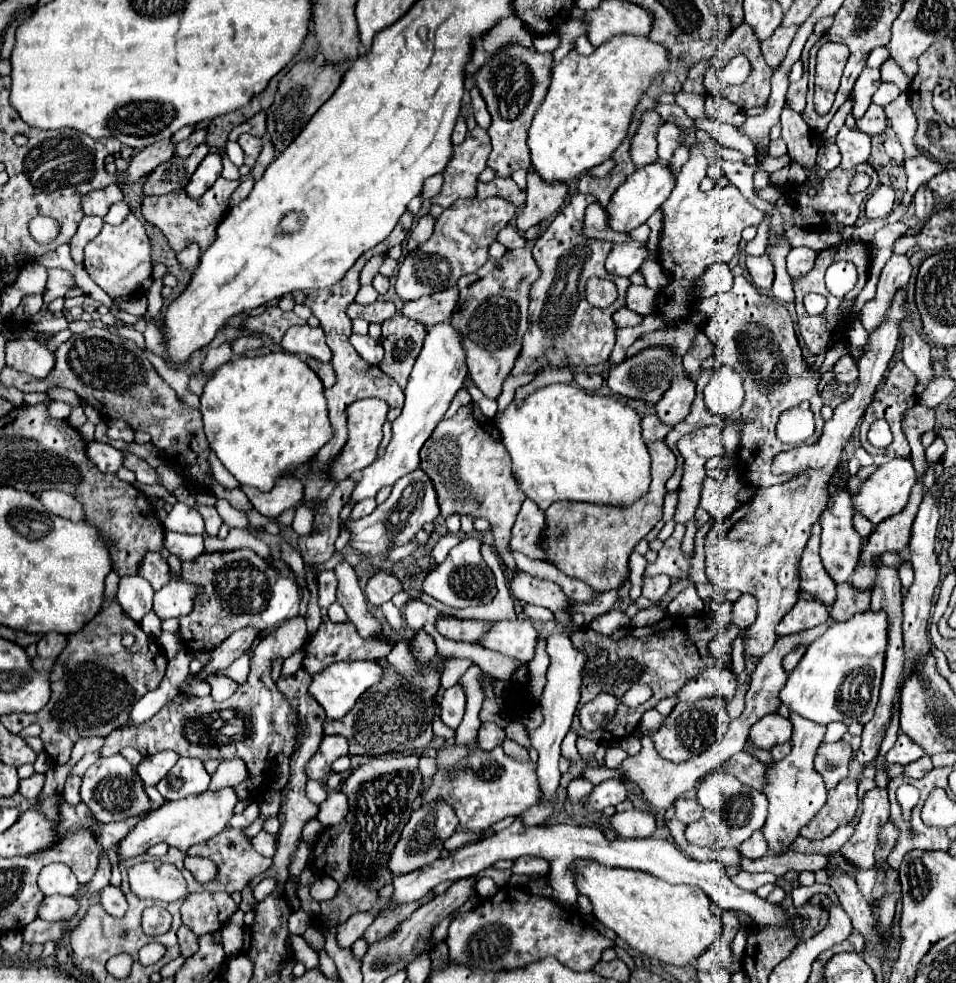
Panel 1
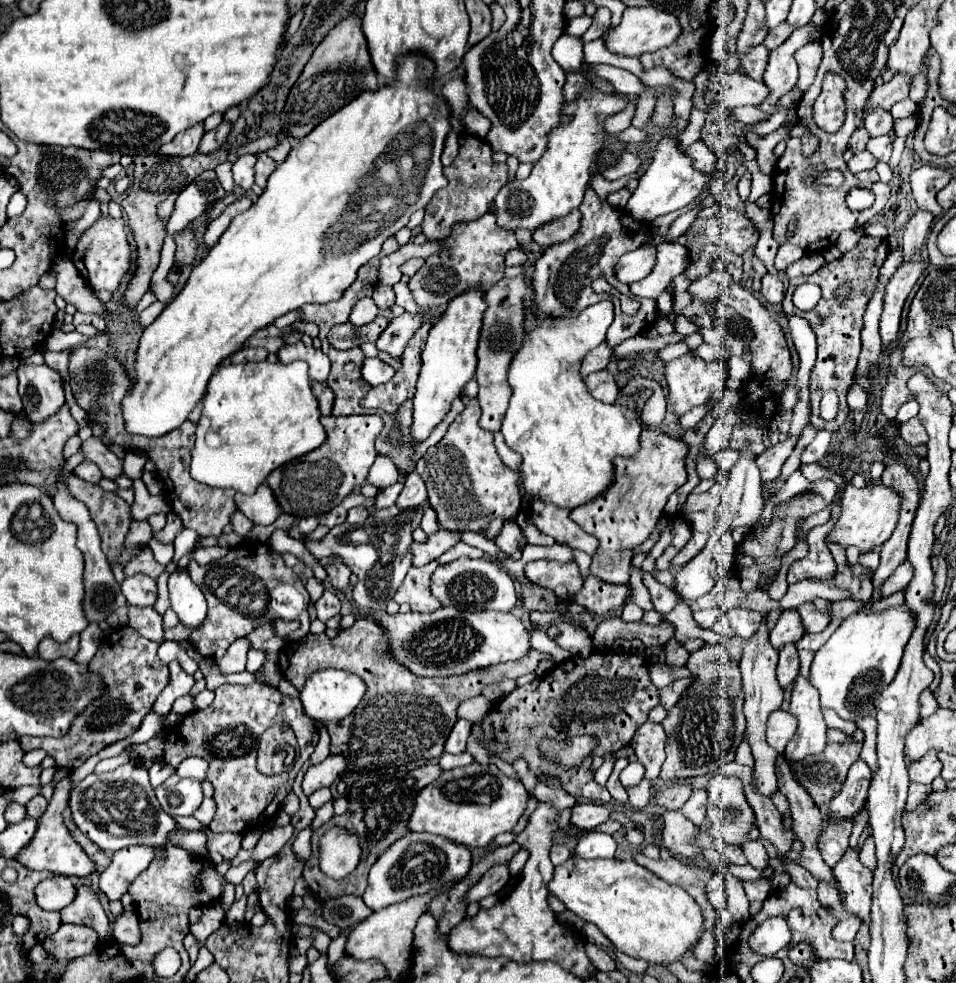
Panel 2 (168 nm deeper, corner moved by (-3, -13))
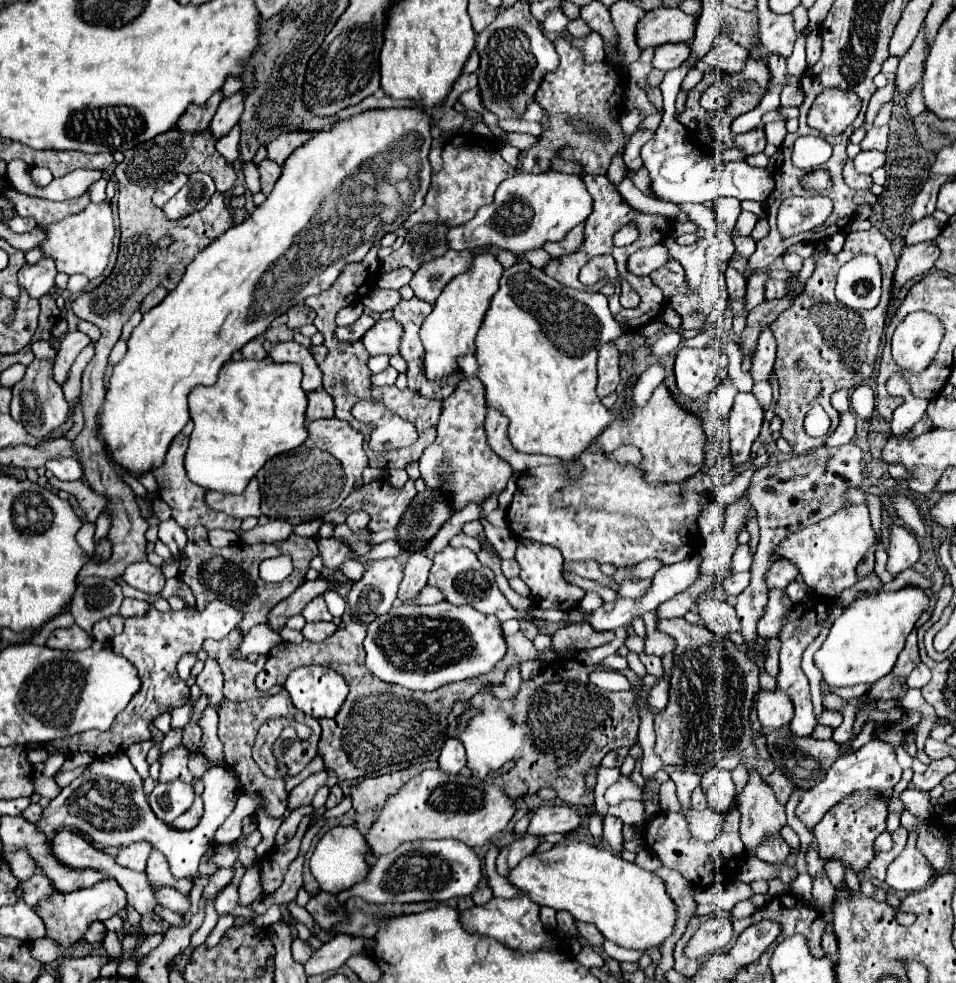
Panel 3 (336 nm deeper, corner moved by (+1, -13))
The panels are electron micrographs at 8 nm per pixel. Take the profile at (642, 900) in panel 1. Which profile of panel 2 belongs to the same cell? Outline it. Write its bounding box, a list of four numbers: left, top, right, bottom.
[548,854,702,964]

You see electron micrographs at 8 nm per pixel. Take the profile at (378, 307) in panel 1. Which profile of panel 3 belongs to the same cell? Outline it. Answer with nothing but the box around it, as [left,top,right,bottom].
[336,314,374,342]

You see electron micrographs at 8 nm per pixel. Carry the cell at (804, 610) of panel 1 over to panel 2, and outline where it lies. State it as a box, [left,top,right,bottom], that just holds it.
[770,610,804,650]

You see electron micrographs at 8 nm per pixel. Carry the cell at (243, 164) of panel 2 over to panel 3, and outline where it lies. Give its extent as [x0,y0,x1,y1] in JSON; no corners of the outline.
[242,160,260,194]

